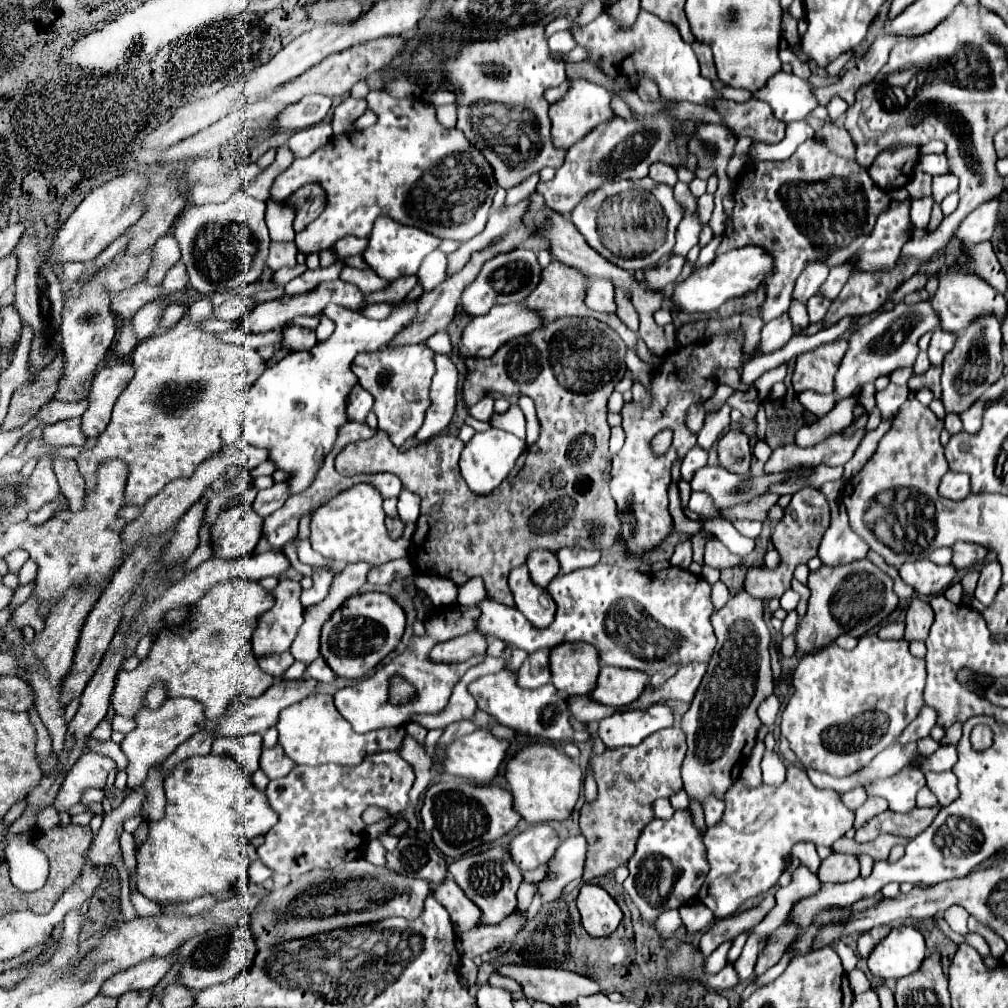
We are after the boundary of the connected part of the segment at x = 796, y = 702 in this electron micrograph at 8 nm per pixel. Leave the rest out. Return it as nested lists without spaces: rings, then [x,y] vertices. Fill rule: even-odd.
[[[863,635],[863,637],[859,639],[857,647],[851,649],[851,651],[845,651],[845,649],[841,649],[839,645],[831,643],[831,645],[823,647],[823,649],[819,649],[819,651],[807,653],[807,655],[801,659],[801,663],[797,665],[795,675],[793,675],[793,689],[795,689],[795,691],[793,691],[793,697],[789,699],[789,703],[787,703],[787,707],[785,707],[783,715],[781,715],[781,735],[785,735],[785,737],[789,739],[791,749],[795,751],[799,763],[801,763],[803,767],[811,767],[811,769],[829,773],[829,775],[833,775],[833,777],[849,777],[849,775],[861,771],[863,767],[867,767],[877,753],[881,753],[881,751],[887,749],[891,743],[895,743],[897,737],[901,735],[901,731],[917,717],[917,713],[919,713],[921,707],[925,705],[925,701],[923,701],[923,687],[925,687],[925,661],[923,661],[923,659],[917,659],[917,657],[913,657],[913,655],[909,653],[909,643],[907,643],[905,639],[899,639],[899,641],[883,641],[883,639],[879,639],[877,635]],[[871,733],[877,733],[877,735],[881,733],[883,739],[857,739],[857,737],[871,735]]]

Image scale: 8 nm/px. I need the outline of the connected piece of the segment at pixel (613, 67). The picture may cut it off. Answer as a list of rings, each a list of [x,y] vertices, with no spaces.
[[[641,9],[631,27],[621,27],[619,21],[603,13],[589,25],[573,25],[569,31],[575,43],[587,49],[587,61],[595,63],[623,89],[635,89],[637,83],[647,77],[659,87],[661,97],[667,101],[691,101],[703,105],[705,101],[719,97],[711,81],[699,73],[697,57],[691,45],[681,39],[679,29],[669,21],[655,17],[655,13]]]

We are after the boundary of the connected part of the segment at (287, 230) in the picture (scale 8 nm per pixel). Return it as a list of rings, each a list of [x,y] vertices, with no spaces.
[[[267,203],[267,227],[271,233],[271,239],[277,243],[289,243],[293,241],[293,219],[295,219],[295,211],[287,205],[281,203]]]

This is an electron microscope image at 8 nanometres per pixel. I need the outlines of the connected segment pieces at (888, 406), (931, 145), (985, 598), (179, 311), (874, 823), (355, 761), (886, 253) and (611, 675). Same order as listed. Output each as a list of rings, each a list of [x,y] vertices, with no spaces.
[[[889,383],[887,389],[879,391],[877,393],[877,407],[881,411],[881,419],[883,421],[889,421],[893,419],[893,415],[899,411],[899,407],[903,405],[903,401],[907,401],[909,397],[909,389],[907,385],[893,385]]]
[[[939,140],[930,141],[928,144],[920,147],[919,156],[922,157],[927,154],[936,153],[944,154],[946,149],[945,144]]]
[[[985,563],[981,569],[981,577],[975,589],[975,597],[987,607],[995,601],[995,593],[1001,587],[1001,565],[999,563]]]
[[[171,303],[171,305],[167,307],[167,311],[165,311],[165,315],[163,315],[163,321],[161,321],[161,327],[159,327],[157,335],[159,335],[159,333],[165,333],[167,329],[171,329],[171,327],[183,317],[185,309],[187,309],[187,307],[181,305],[181,303]]]
[[[937,807],[931,809],[911,809],[911,813],[895,813],[895,811],[883,811],[877,817],[873,817],[869,823],[865,823],[861,829],[857,829],[855,841],[857,843],[867,843],[875,839],[879,833],[891,833],[899,837],[913,839],[919,833],[923,833],[939,813]]]
[[[309,695],[303,701],[289,705],[281,711],[279,723],[279,745],[285,749],[287,757],[297,765],[359,765],[363,757],[381,751],[395,751],[399,753],[405,727],[391,727],[391,729],[373,729],[371,733],[355,733],[351,723],[335,709],[331,695]]]
[[[893,199],[887,211],[877,217],[875,229],[859,249],[859,255],[849,261],[855,271],[889,271],[895,265],[911,231],[909,207],[911,199]]]
[[[601,665],[599,681],[591,697],[603,705],[621,707],[637,701],[649,683],[647,673],[639,673],[637,669],[615,669],[609,665]]]

